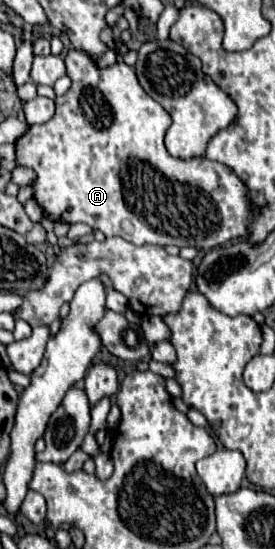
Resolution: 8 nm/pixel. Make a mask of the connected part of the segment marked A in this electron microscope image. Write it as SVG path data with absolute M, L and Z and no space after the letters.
M70 49L66 53L66 71L68 77L72 79L72 87L66 95L56 97L56 115L44 123L44 125L30 125L26 135L22 135L16 141L16 163L20 163L22 167L30 167L36 173L36 179L32 183L34 189L34 201L42 207L44 215L52 221L62 221L62 223L88 223L92 229L100 229L106 237L112 235L120 235L122 239L136 243L136 245L144 245L144 243L152 243L152 245L178 245L178 247L198 247L204 251L210 251L214 247L220 247L232 239L244 237L246 235L246 223L254 219L254 205L248 201L246 197L246 187L244 183L240 183L240 179L236 179L236 175L232 175L232 171L228 171L228 167L224 167L222 163L204 159L204 157L194 157L194 159L176 159L172 157L166 147L164 147L164 136L167 129L172 123L172 119L168 111L164 111L164 107L160 107L160 103L156 103L138 83L136 73L132 67L128 67L124 61L116 61L110 67L98 67L96 61L78 49Z

